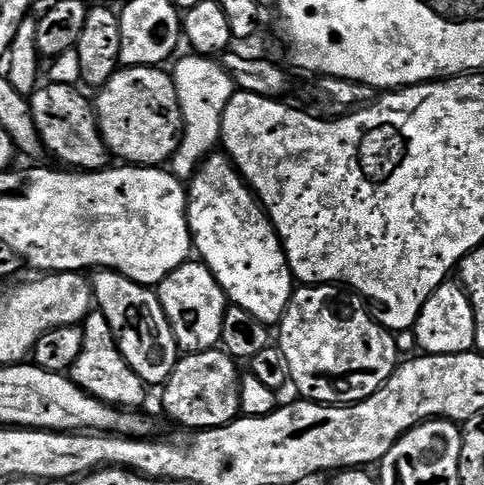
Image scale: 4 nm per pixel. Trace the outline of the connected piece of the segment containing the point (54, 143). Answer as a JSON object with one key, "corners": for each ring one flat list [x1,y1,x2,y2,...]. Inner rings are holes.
{"corners":[[40,85,30,95,31,116,48,155,60,158,62,165,79,172,102,170,108,165,109,151,99,135,99,125,90,101,78,94,75,86]]}

